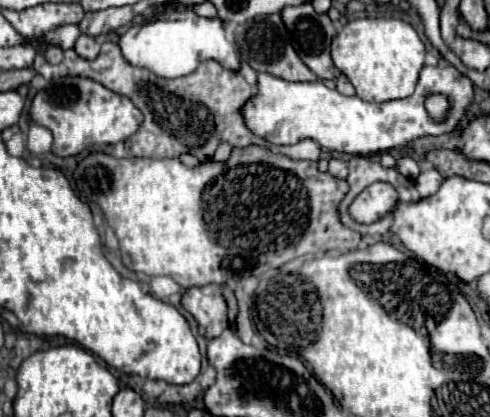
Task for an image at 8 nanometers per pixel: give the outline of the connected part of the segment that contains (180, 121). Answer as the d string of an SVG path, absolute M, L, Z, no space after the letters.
M104 42L100 54L94 60L86 60L82 56L78 56L74 50L66 50L64 52L64 60L60 64L48 64L46 58L42 54L38 54L38 58L34 60L34 70L38 74L42 74L46 80L56 78L56 76L84 76L84 78L92 78L96 82L100 82L102 86L106 86L108 90L122 94L126 98L130 98L134 102L134 106L138 106L144 114L144 120L138 128L136 134L132 134L130 138L124 140L126 150L132 156L148 156L148 158L178 158L184 152L194 154L200 162L206 162L212 158L214 150L218 148L220 142L228 142L230 146L248 146L250 144L250 130L244 126L242 116L238 114L238 108L244 104L244 100L248 100L254 94L254 88L244 80L244 76L240 72L230 72L226 68L222 68L218 62L214 60L206 60L200 64L200 68L188 76L182 78L162 78L156 76L154 72L146 70L146 68L138 68L138 66L130 66L120 52L120 46L114 42Z

